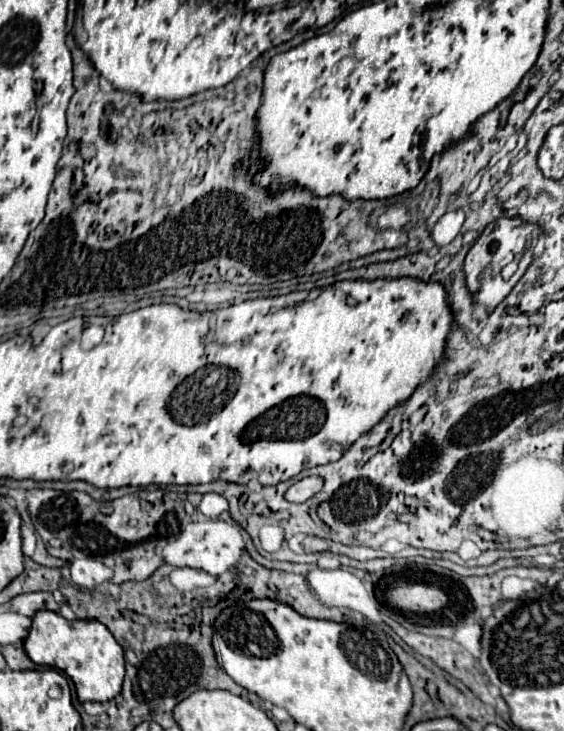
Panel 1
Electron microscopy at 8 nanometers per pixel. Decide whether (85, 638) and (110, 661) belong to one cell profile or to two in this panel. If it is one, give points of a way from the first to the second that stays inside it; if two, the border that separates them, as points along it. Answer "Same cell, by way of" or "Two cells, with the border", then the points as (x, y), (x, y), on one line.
Same cell, by way of (102, 660)

